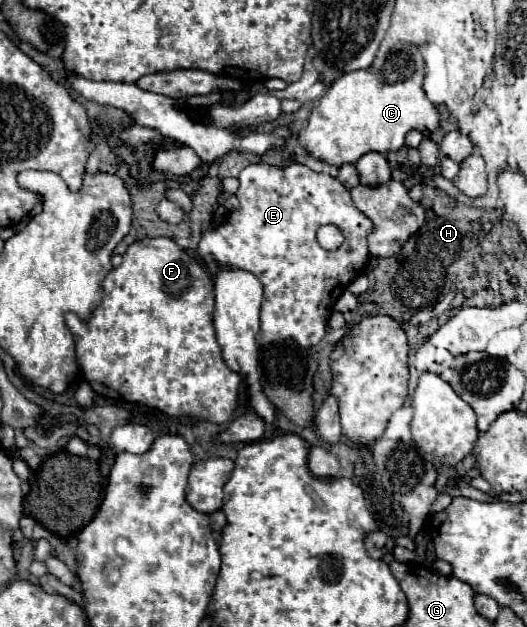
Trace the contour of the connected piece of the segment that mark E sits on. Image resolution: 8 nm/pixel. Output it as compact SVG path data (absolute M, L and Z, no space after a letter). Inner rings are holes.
M255 163L255 165L249 165L245 167L241 173L239 173L239 189L237 189L237 199L241 203L241 209L235 211L235 213L229 213L225 217L225 221L221 225L217 225L213 231L205 231L203 237L201 237L201 243L199 243L199 255L201 259L207 263L207 267L215 267L215 265L227 265L227 267L235 267L235 269L245 269L245 271L251 271L263 285L263 303L261 303L261 331L257 335L257 343L259 345L267 345L267 343L277 343L277 341L285 341L285 339L293 339L295 343L299 343L301 347L313 347L317 345L325 333L327 333L327 321L331 317L331 311L333 311L333 303L339 299L339 295L345 291L345 287L363 273L367 261L369 261L369 251L367 251L367 235L371 231L371 221L353 205L351 201L351 195L349 195L349 189L345 185L341 185L341 181L337 177L331 177L329 173L315 173L311 171L307 165L299 165L299 163L293 163L285 169L281 167L271 167L271 165L265 165L265 163ZM321 225L337 225L343 235L345 235L345 243L343 247L339 247L337 251L327 251L323 249L317 239L315 239L315 233Z

